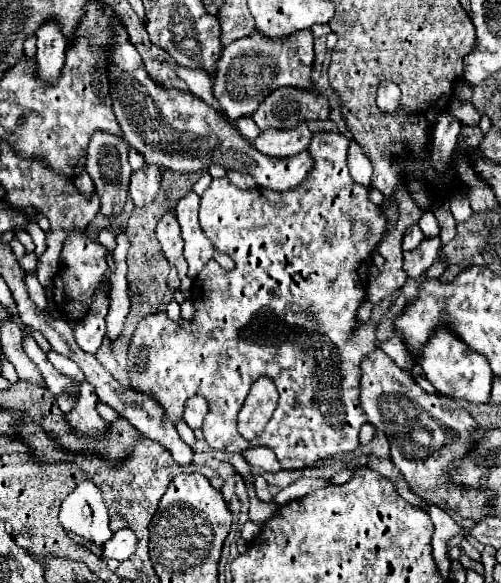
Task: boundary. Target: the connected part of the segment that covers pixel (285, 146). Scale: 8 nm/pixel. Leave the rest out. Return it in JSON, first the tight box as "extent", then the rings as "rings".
{"extent":[254,123,312,159],"rings":[[[302,123],[290,131],[274,131],[274,129],[264,131],[254,141],[254,147],[268,157],[284,159],[284,157],[292,157],[306,151],[310,145],[310,139],[312,139],[312,133],[306,127],[306,123]]]}

